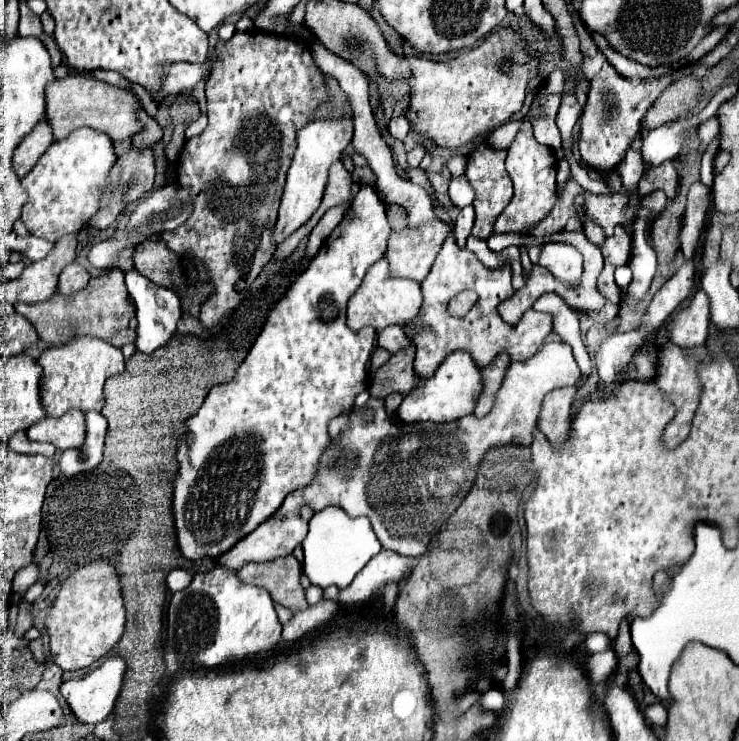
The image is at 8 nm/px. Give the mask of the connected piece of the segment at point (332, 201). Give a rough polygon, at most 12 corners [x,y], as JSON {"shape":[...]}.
{"shape":[[337,161],[329,171],[329,183],[309,229],[331,207],[351,199],[351,173]]}

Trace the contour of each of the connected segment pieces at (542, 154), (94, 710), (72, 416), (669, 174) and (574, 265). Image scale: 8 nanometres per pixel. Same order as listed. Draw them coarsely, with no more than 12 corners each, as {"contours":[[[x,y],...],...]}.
{"contours":[[[525,123],[507,149],[515,195],[495,233],[529,233],[557,201],[557,161]],[[109,657],[59,693],[79,723],[109,717],[121,691],[125,661]],[[71,409],[27,429],[31,441],[79,449],[85,415]],[[665,161],[639,181],[641,197],[657,189],[675,197],[675,169]],[[563,243],[543,245],[537,265],[555,279],[577,283],[581,253]]]}

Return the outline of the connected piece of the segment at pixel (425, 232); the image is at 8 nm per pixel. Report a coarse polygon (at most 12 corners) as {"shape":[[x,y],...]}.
{"shape":[[433,221],[393,231],[391,275],[421,283],[451,227]]}

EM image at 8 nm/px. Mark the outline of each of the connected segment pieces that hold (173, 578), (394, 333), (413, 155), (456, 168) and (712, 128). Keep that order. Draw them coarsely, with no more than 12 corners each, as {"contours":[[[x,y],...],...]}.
{"contours":[[[173,569],[167,577],[169,591],[183,591],[193,571]],[[401,325],[385,327],[377,335],[377,345],[391,355],[411,343]],[[423,147],[407,153],[407,171],[419,167],[425,151]],[[455,155],[447,163],[453,177],[463,174],[467,157]],[[717,117],[707,119],[697,127],[703,149],[719,133]]]}

